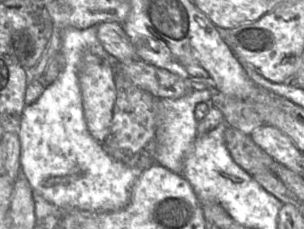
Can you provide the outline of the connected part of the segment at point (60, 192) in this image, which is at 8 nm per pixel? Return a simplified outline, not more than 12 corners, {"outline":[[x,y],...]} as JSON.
{"outline":[[97,26],[64,29],[62,72],[25,107],[20,175],[60,209],[118,211],[142,171],[86,124]]}

